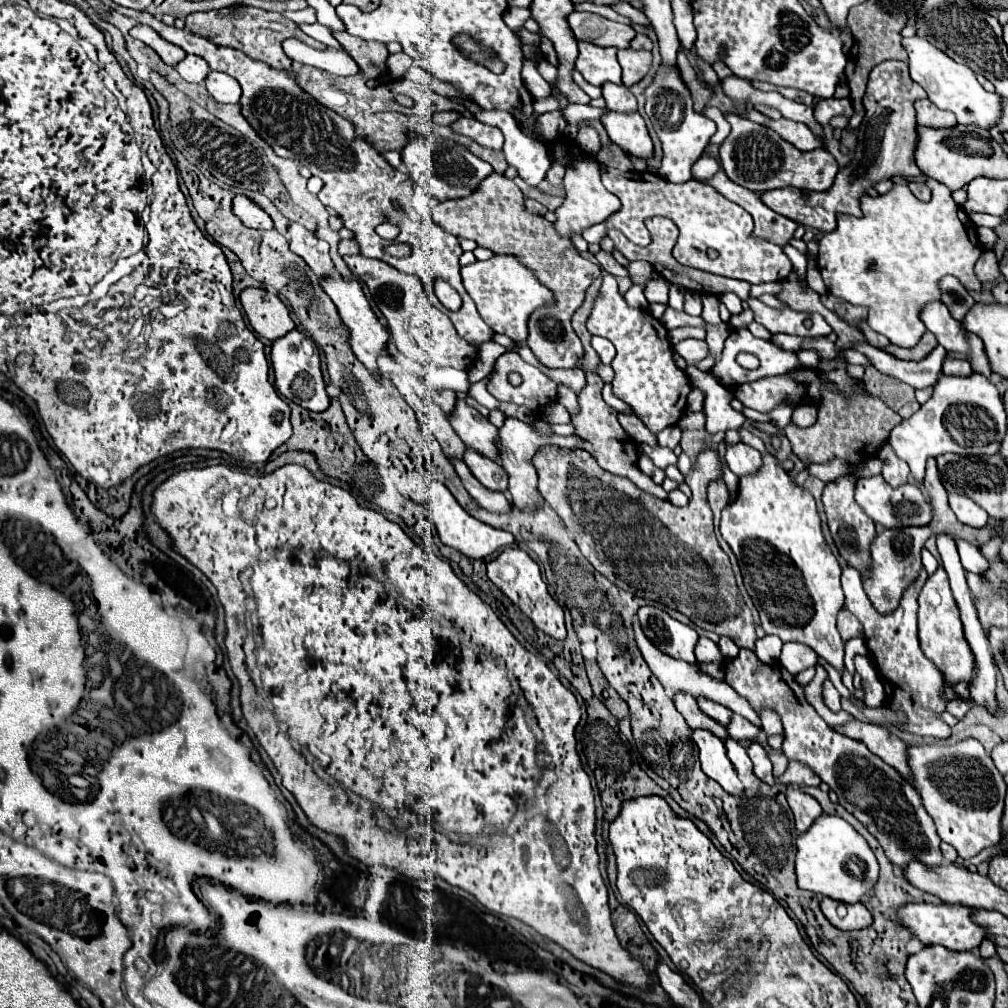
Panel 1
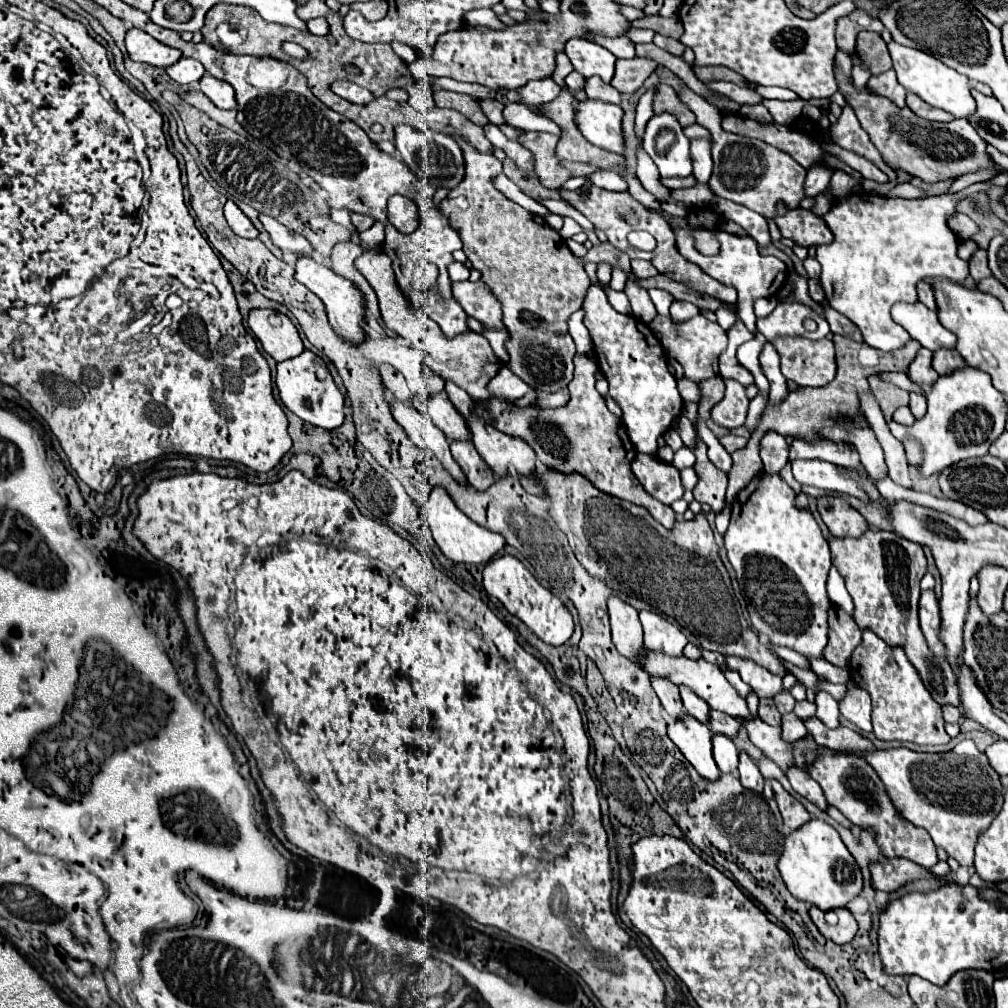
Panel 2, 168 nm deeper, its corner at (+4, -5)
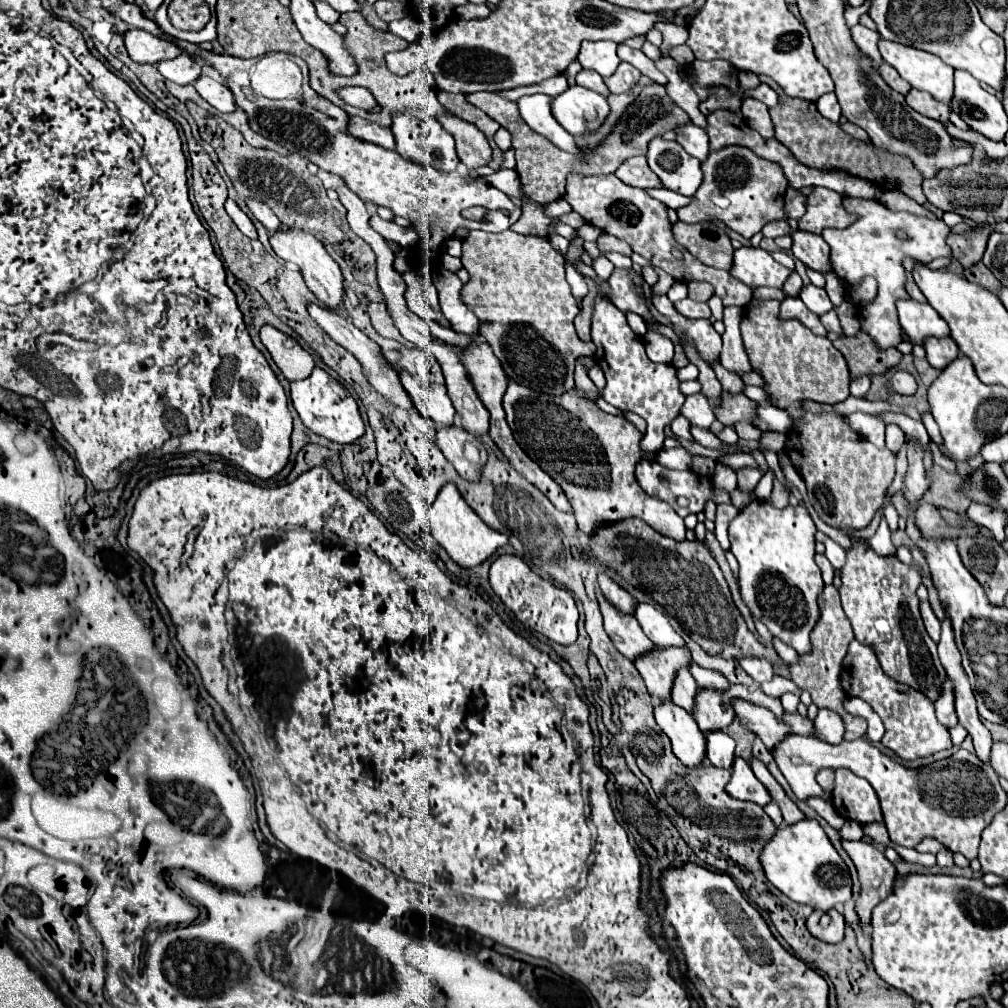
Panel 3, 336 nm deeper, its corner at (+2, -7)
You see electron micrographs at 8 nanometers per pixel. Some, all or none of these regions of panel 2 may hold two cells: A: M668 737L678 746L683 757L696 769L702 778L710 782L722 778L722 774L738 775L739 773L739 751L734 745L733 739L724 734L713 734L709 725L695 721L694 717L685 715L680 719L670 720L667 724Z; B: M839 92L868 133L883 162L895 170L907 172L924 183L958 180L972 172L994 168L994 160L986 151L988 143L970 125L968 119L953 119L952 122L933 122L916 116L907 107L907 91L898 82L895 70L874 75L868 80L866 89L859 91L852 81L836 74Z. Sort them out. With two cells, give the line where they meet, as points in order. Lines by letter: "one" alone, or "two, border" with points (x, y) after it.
A: two, border (713, 734), (711, 736), (712, 757), (722, 773)
B: two, border (867, 88), (870, 92), (887, 97), (899, 107), (906, 107)

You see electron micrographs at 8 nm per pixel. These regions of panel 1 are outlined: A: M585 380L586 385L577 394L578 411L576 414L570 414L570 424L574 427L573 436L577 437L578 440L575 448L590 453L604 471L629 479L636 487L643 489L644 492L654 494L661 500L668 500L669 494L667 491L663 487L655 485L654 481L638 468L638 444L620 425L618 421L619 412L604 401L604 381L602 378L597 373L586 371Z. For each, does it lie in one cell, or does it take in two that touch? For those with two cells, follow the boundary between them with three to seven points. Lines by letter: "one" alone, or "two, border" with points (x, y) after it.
A: one

